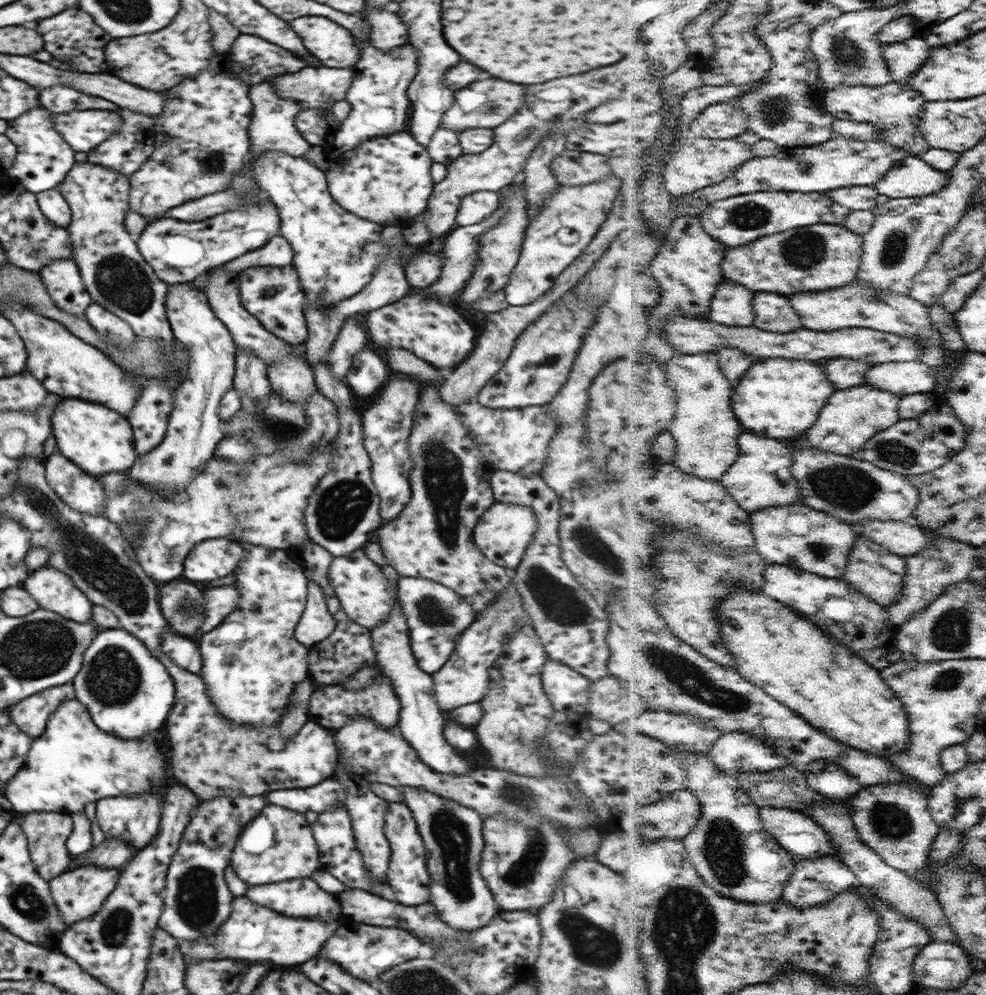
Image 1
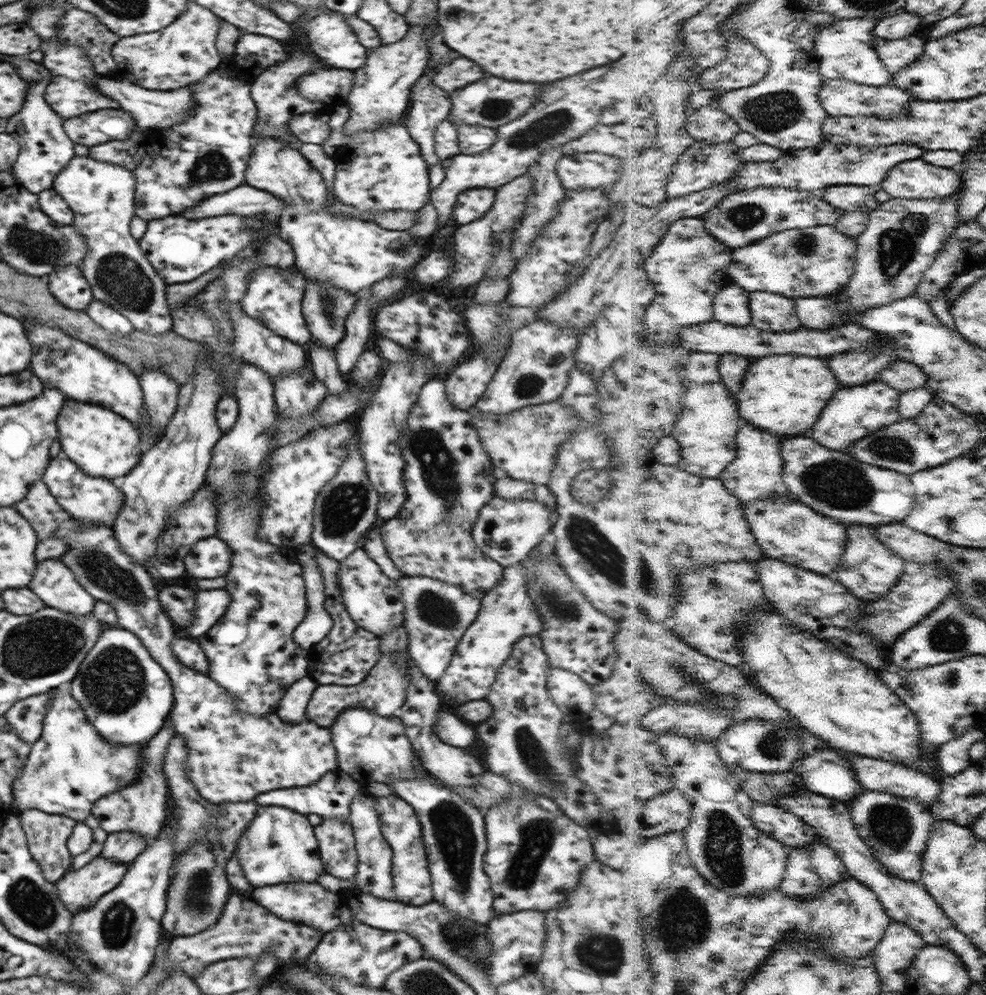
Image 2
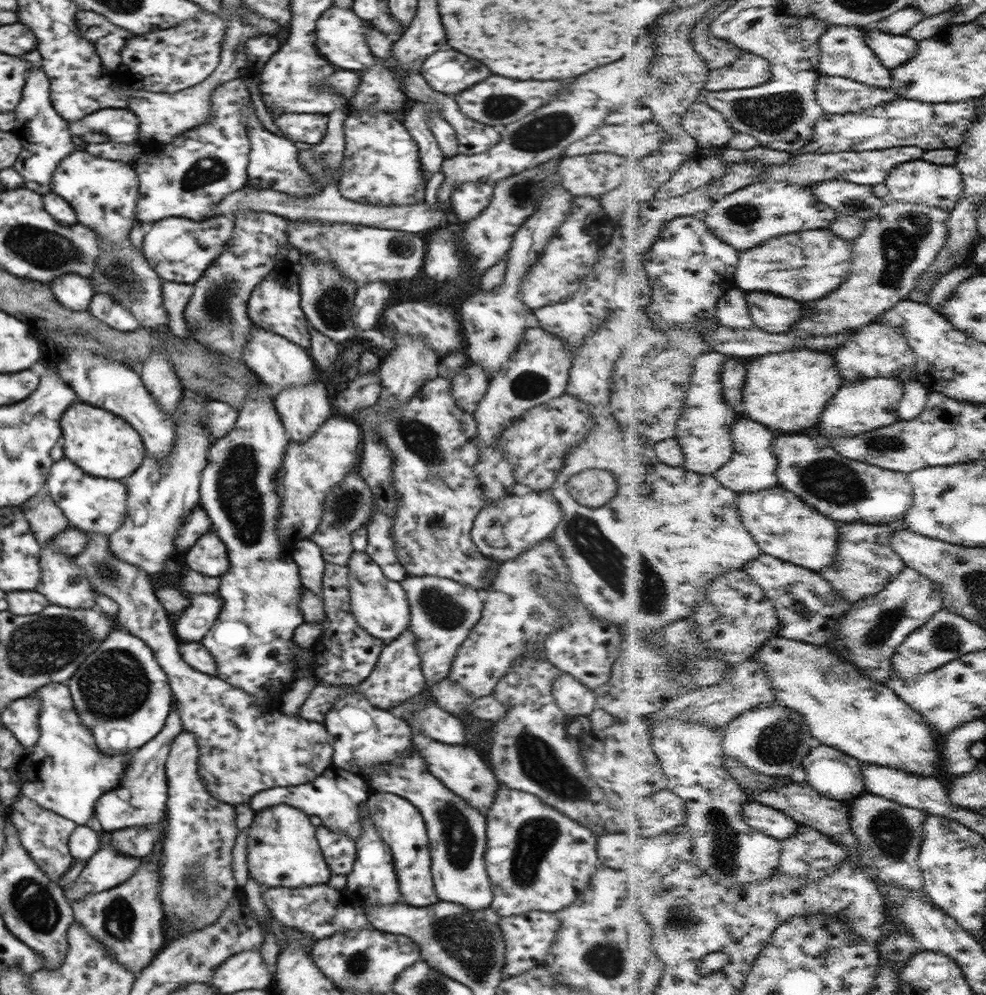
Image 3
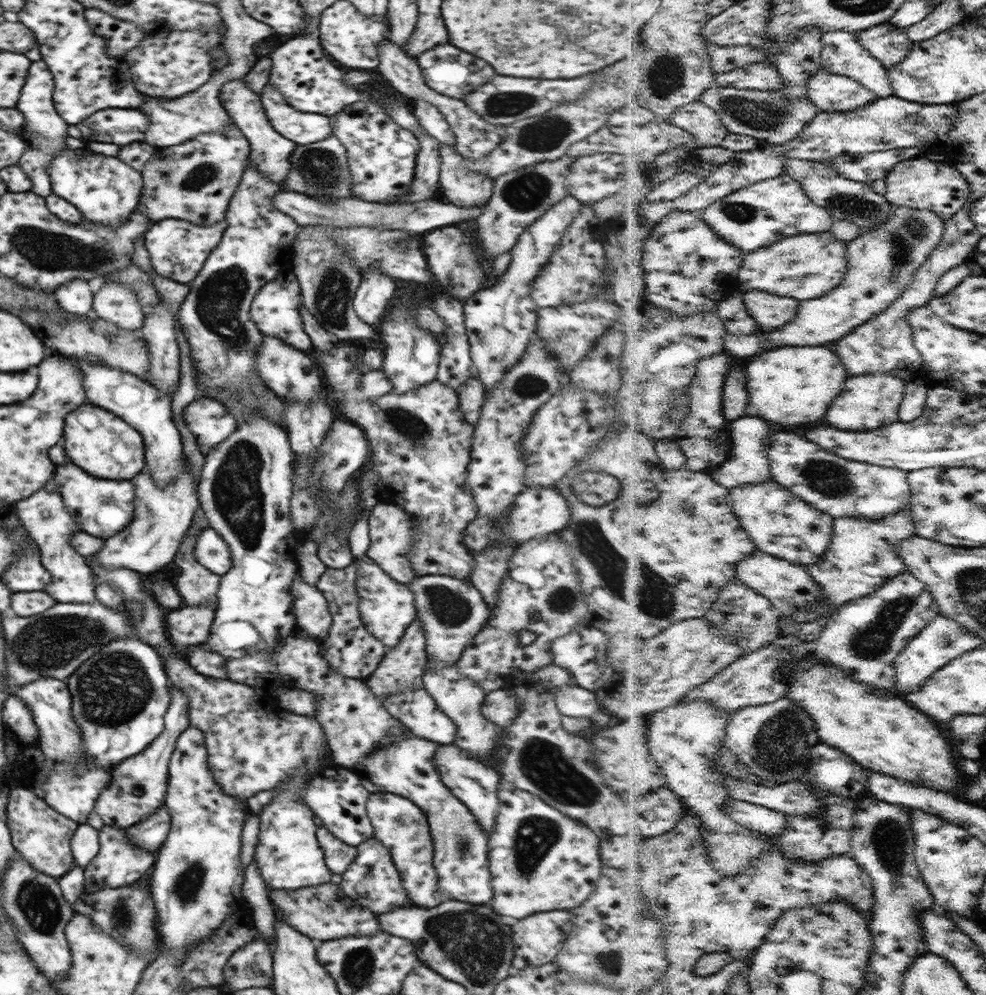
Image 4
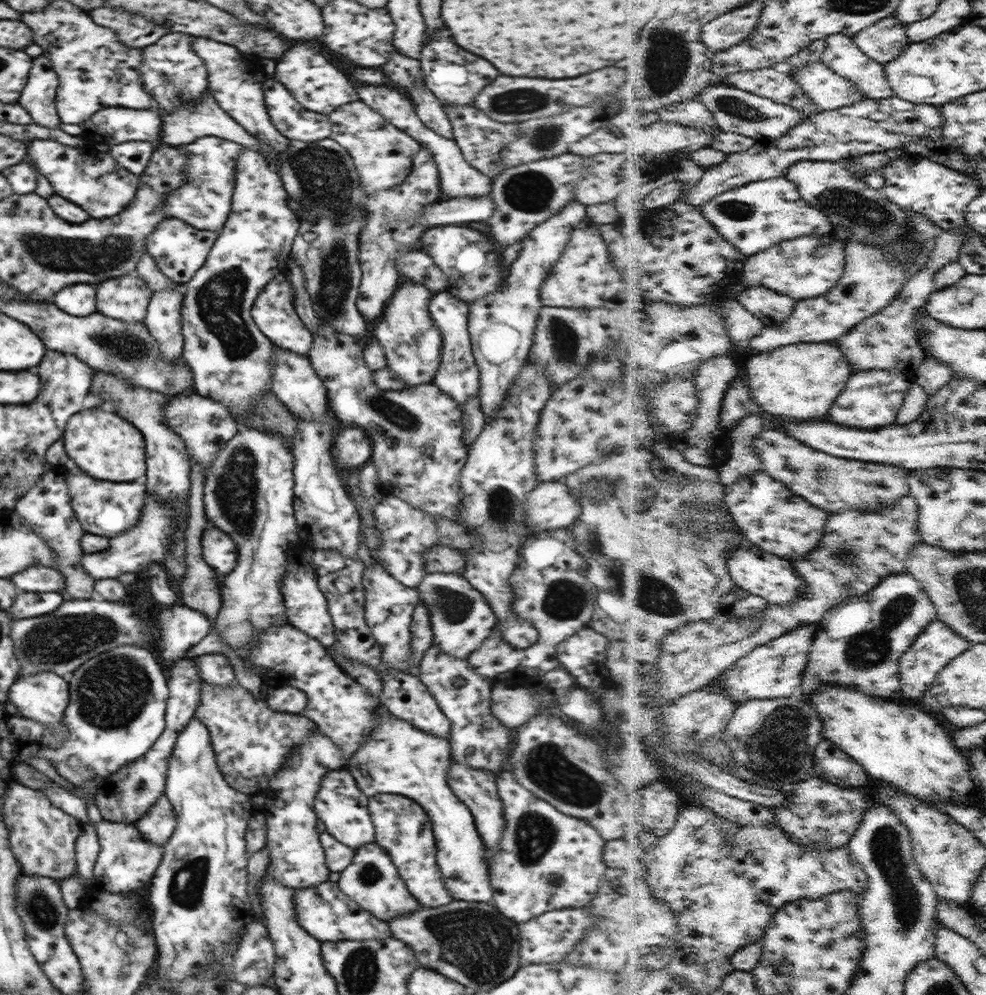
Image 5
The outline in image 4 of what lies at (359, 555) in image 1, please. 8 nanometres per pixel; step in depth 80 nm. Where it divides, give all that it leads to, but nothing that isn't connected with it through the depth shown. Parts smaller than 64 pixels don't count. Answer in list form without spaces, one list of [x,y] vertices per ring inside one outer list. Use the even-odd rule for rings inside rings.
[[[367,554],[354,558],[357,562],[357,595],[360,601],[358,611],[366,630],[374,638],[381,640],[388,649],[396,646],[404,631],[416,619],[413,592],[407,585],[390,578],[379,564],[376,564]]]

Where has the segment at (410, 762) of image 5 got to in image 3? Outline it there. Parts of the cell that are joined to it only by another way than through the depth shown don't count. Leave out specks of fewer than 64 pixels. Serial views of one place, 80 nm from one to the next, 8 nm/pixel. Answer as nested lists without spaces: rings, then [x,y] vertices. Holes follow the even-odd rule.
[[[412,744],[410,749],[394,762],[371,768],[368,777],[373,778],[367,782],[375,792],[384,791],[401,796],[420,811],[426,823],[431,873],[439,900],[460,904],[474,911],[490,907],[493,887],[485,863],[487,819],[477,808],[470,806],[461,796],[446,788],[446,785],[429,771],[422,757],[422,749]]]

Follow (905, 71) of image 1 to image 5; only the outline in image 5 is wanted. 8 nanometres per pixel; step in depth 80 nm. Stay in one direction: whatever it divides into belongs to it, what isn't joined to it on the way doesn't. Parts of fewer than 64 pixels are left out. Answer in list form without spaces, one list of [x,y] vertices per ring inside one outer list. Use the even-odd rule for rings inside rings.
[[[898,12],[854,37],[870,58],[882,64],[888,64],[902,57],[912,43],[908,26],[900,21]]]

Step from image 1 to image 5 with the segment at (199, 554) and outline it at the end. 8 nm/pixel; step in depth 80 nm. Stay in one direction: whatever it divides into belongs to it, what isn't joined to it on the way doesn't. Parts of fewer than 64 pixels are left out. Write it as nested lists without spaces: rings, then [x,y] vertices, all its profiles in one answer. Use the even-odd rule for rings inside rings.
[[[216,527],[201,535],[202,558],[217,574],[227,575],[237,563],[238,545]]]

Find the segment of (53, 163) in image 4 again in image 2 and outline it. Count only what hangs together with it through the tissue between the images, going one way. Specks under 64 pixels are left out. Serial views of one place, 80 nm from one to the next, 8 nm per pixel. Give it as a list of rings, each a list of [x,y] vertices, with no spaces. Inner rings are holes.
[[[76,156],[57,174],[52,189],[54,189],[73,210],[72,226],[86,241],[87,253],[83,258],[81,272],[90,285],[94,299],[107,304],[125,316],[136,330],[152,333],[158,337],[173,328],[173,320],[167,303],[167,287],[165,280],[154,271],[149,260],[130,230],[130,221],[135,215],[134,193],[136,188],[135,176],[132,170],[123,166],[100,162],[89,156]]]

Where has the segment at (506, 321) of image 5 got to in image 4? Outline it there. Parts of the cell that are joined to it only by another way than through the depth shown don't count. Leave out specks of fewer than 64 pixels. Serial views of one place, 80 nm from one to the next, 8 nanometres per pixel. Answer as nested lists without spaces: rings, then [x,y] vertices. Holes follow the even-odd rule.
[[[566,195],[529,224],[509,250],[510,265],[498,284],[475,292],[463,301],[465,331],[470,345],[474,370],[485,386],[486,395],[502,380],[508,368],[513,367],[526,352],[530,339],[537,332],[539,306],[531,299],[531,284],[540,270],[551,259],[561,243],[563,232],[578,216],[582,203],[572,195]]]

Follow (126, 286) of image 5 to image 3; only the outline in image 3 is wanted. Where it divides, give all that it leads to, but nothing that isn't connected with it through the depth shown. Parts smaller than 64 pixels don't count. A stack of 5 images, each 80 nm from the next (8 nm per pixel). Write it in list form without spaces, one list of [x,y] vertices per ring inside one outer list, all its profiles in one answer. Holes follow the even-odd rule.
[[[105,292],[95,293],[89,304],[88,311],[94,318],[108,324],[110,328],[122,332],[132,332],[140,327],[129,309],[118,304],[117,300],[113,299],[113,296]]]

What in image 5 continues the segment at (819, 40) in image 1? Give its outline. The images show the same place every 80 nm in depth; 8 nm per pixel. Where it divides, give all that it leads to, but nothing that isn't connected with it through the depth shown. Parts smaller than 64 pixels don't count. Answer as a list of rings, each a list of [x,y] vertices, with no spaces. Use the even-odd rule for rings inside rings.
[[[846,34],[830,36],[824,63],[853,81],[864,94],[873,99],[889,99],[896,92],[890,82],[886,65],[870,58],[855,37]]]

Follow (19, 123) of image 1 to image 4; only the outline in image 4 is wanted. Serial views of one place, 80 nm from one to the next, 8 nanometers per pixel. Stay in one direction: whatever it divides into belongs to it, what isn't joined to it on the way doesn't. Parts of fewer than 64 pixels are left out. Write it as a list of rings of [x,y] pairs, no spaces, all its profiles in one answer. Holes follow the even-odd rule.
[[[42,60],[40,62],[32,62],[32,66],[28,70],[26,84],[22,88],[22,98],[20,98],[18,106],[16,106],[22,112],[24,120],[26,120],[26,124],[23,125],[24,129],[28,130],[30,135],[35,134],[34,138],[28,142],[30,146],[24,149],[22,158],[18,159],[17,165],[29,176],[31,191],[43,197],[53,193],[49,175],[49,164],[53,159],[52,156],[67,148],[65,138],[67,137],[68,124],[54,110],[52,88],[54,88],[54,80],[52,80],[46,64]]]

